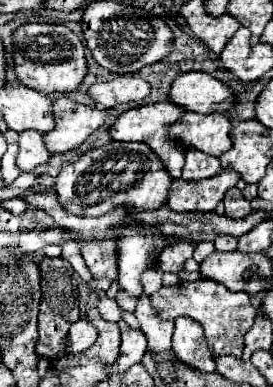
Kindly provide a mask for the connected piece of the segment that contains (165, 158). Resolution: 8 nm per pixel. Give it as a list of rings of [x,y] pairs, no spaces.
[[[160,101],[160,103],[132,107],[116,119],[116,123],[110,129],[110,135],[114,141],[144,141],[144,143],[148,143],[148,147],[152,151],[156,151],[156,155],[162,159],[162,163],[166,163],[166,169],[170,171],[170,175],[174,179],[178,179],[180,171],[182,171],[182,163],[184,163],[184,147],[178,141],[170,139],[168,131],[182,117],[182,113],[186,113],[186,109],[182,109],[180,105],[174,105],[172,101]]]

